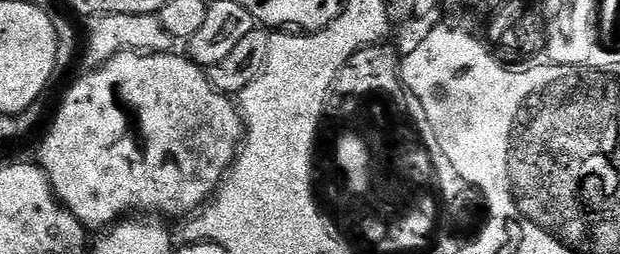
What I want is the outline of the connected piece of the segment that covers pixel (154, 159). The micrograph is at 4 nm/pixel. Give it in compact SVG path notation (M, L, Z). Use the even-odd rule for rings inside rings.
M140 50L121 51L113 55L106 63L94 67L65 95L45 140L41 143L41 159L39 166L45 171L45 175L51 181L53 193L58 201L63 204L70 213L87 229L101 227L108 229L118 221L132 216L134 213L145 213L150 211L150 216L165 217L161 215L185 215L189 217L194 214L216 192L221 186L228 170L237 157L238 150L243 142L243 120L238 104L230 96L219 93L209 80L208 74L198 67L192 59L184 54L174 53L142 53Z

